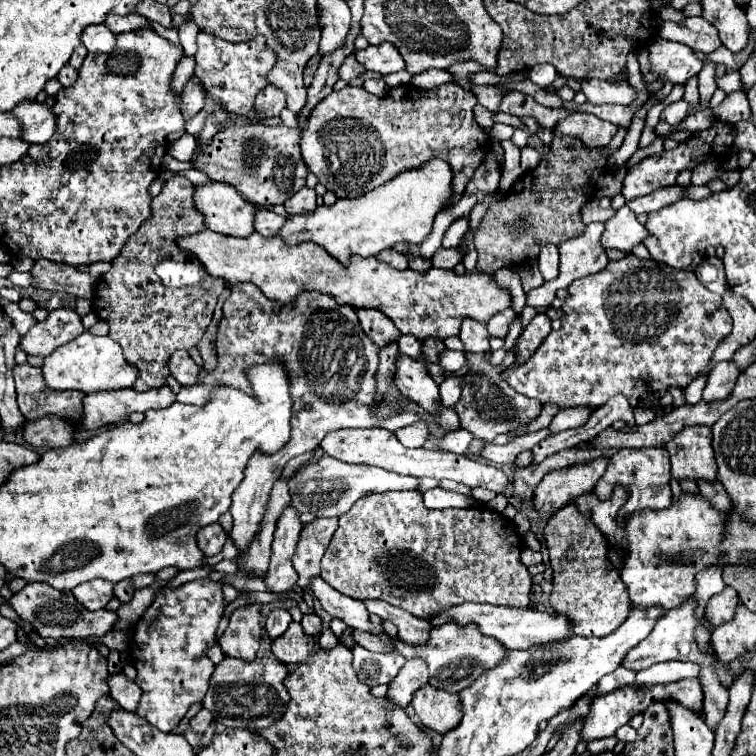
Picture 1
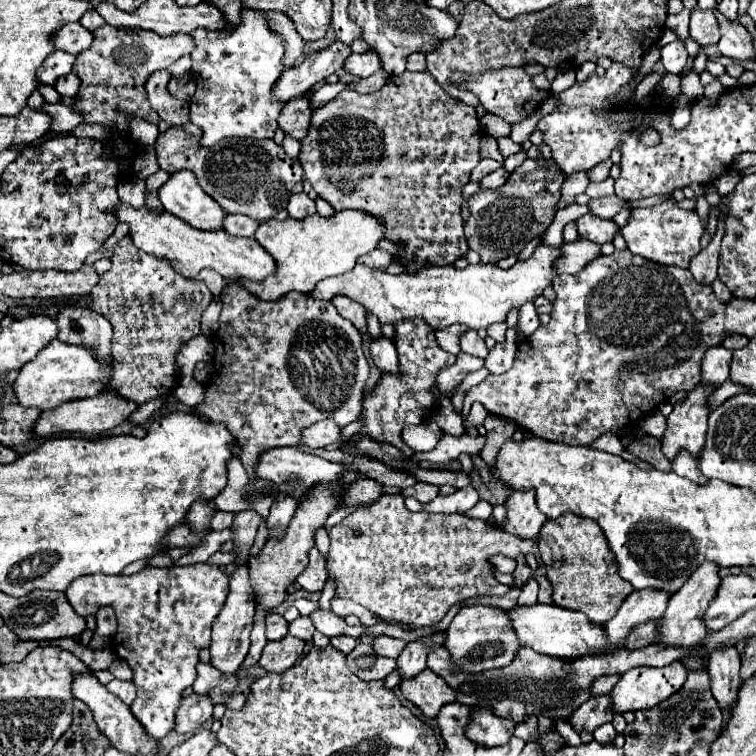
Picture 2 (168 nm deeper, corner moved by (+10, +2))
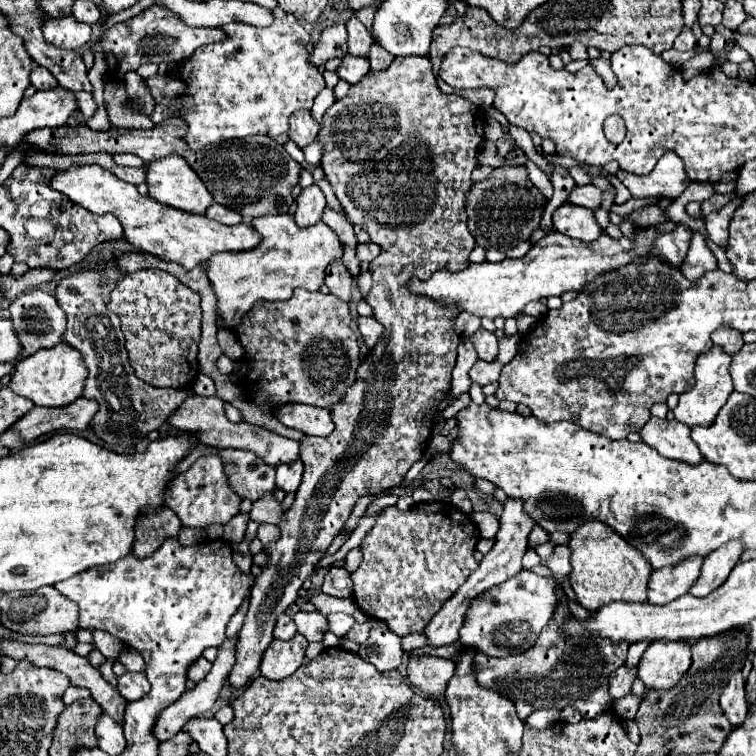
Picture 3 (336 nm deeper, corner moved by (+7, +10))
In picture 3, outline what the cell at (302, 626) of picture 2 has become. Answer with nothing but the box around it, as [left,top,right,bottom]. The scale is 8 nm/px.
[294,611,328,641]

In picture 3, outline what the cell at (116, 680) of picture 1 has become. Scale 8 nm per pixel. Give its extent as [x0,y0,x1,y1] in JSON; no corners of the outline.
[118,671,148,701]

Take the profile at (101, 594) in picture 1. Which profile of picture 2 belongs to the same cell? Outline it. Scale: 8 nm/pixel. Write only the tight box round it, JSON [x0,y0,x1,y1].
[65,563,229,739]

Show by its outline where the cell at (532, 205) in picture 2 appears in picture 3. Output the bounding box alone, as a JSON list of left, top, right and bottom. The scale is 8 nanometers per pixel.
[466,167,546,253]

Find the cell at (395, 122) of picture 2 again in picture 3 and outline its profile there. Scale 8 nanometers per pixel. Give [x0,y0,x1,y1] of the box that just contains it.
[228,57,486,689]

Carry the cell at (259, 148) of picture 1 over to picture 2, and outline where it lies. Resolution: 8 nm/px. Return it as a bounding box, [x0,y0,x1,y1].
[157,123,303,221]

